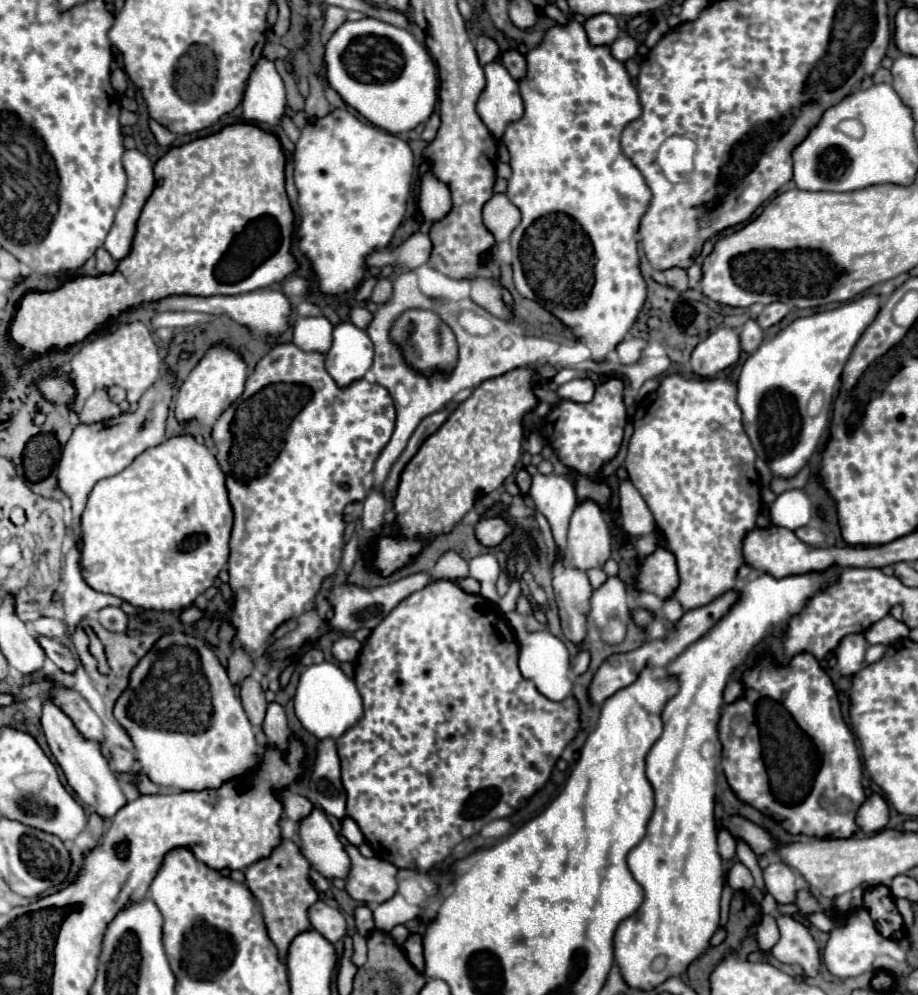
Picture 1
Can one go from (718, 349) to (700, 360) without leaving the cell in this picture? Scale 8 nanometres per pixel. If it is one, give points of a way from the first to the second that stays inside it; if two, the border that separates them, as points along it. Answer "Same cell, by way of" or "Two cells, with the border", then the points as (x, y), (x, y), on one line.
Same cell, by way of (706, 352)

